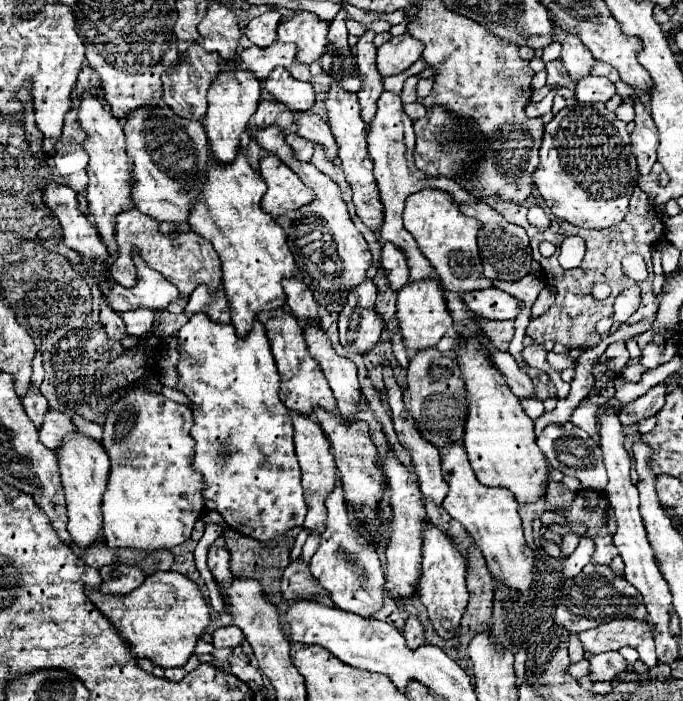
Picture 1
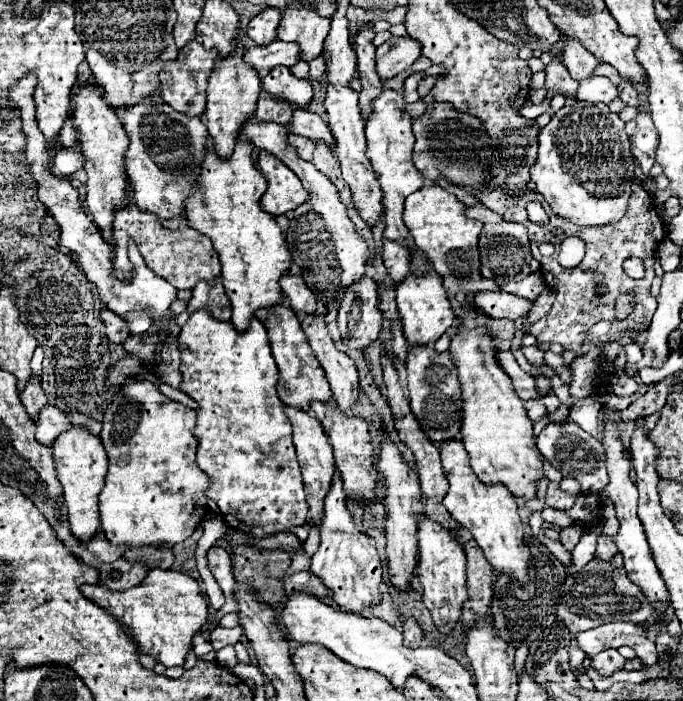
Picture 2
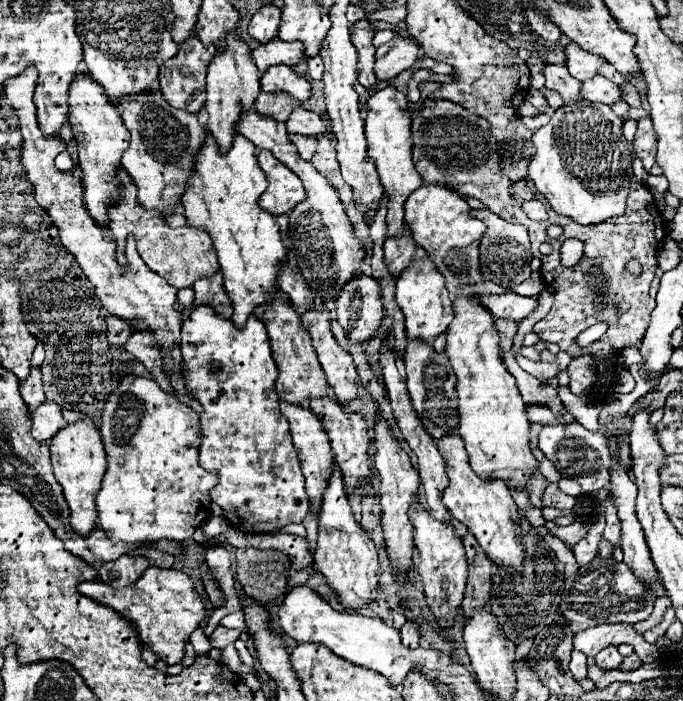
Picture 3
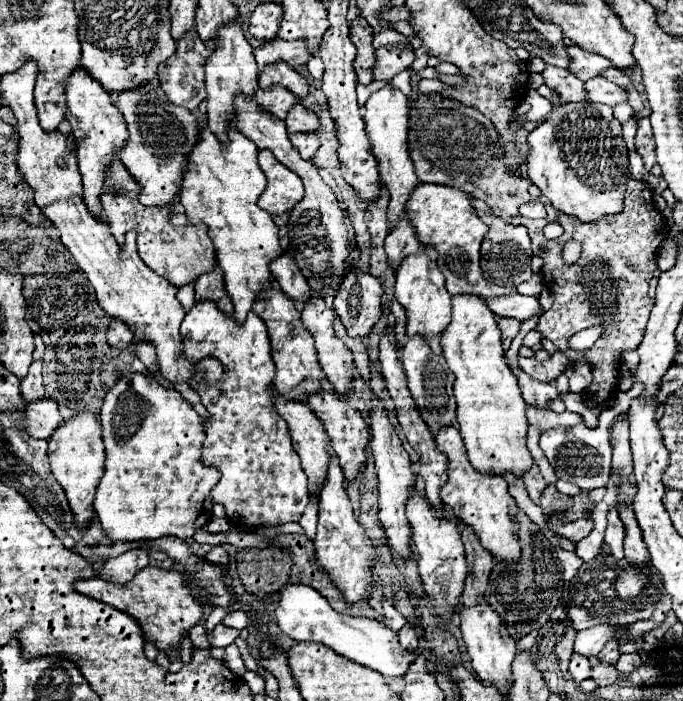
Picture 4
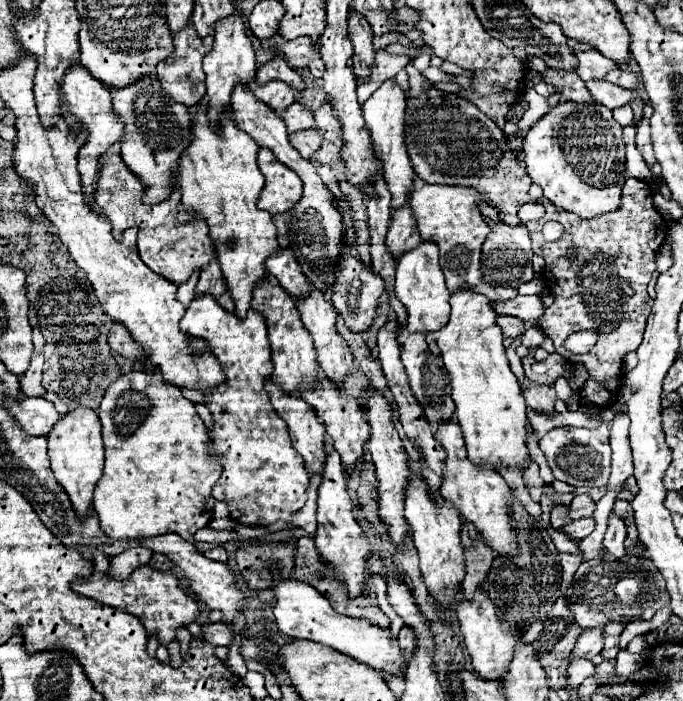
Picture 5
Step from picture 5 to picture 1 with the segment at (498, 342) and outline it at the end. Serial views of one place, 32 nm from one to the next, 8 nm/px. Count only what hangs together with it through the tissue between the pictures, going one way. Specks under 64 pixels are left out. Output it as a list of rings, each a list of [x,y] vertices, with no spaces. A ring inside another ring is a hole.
[[[468,338],[454,348],[464,372],[470,402],[464,446],[478,482],[484,486],[508,488],[516,496],[518,504],[532,504],[540,500],[546,490],[544,486],[548,486],[550,470],[546,456],[536,444],[534,422],[520,408],[518,398],[512,396],[500,372],[490,360],[486,360],[486,352],[476,338]]]

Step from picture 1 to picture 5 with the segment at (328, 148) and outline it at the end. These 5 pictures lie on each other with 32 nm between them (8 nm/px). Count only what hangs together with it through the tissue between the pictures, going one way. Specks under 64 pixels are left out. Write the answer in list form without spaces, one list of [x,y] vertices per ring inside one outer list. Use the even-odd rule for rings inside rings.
[[[292,104],[292,108],[288,108],[288,112],[284,112],[282,120],[286,122],[286,128],[288,132],[298,132],[298,130],[308,130],[308,128],[316,128],[316,120],[314,120],[314,114],[304,108],[302,104]]]

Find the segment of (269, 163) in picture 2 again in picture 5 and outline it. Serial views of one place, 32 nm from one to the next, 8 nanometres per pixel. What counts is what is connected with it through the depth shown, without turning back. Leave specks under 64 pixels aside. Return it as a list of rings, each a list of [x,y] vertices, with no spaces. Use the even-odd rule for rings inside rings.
[[[260,148],[258,166],[266,176],[258,206],[270,214],[288,212],[302,198],[302,180],[288,166],[280,164],[268,148]]]

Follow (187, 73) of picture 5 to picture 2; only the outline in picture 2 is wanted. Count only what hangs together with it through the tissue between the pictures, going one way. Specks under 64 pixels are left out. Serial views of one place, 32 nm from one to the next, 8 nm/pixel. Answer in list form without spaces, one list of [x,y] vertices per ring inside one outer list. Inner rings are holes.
[[[196,40],[188,42],[186,48],[180,50],[178,58],[164,64],[164,70],[160,72],[160,82],[162,82],[162,100],[170,104],[176,112],[182,112],[186,116],[200,116],[206,110],[206,86],[210,72],[218,60],[218,52],[204,50],[202,44]]]

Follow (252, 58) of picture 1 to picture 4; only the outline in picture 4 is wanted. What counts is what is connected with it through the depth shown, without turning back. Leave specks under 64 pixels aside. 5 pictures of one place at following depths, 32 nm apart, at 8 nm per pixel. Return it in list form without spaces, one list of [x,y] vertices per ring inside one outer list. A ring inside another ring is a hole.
[[[272,40],[272,42],[266,42],[264,46],[256,48],[254,58],[256,58],[256,64],[260,70],[264,70],[268,64],[274,64],[274,62],[286,62],[288,66],[298,68],[298,66],[306,64],[312,58],[312,54],[308,52],[308,48],[302,40],[296,40],[296,42]]]

